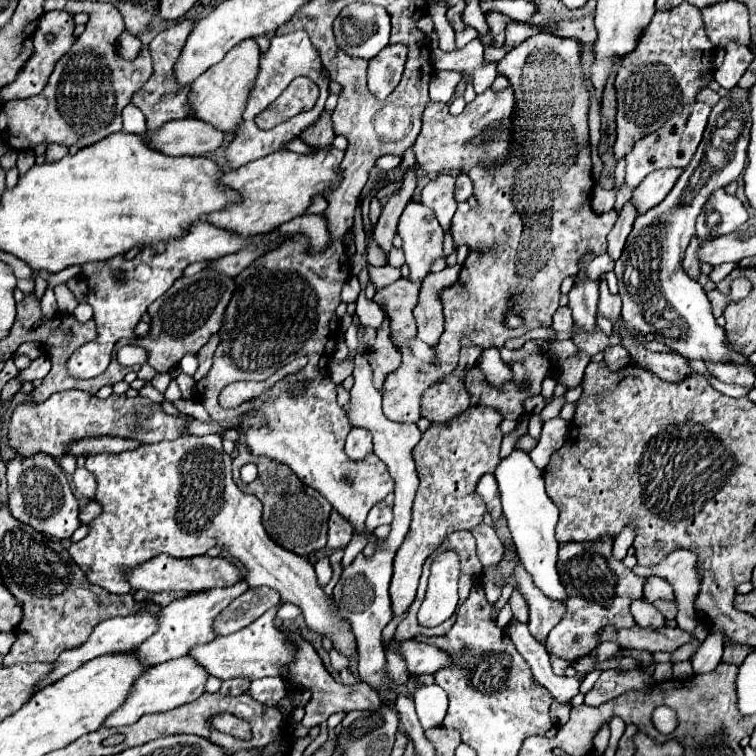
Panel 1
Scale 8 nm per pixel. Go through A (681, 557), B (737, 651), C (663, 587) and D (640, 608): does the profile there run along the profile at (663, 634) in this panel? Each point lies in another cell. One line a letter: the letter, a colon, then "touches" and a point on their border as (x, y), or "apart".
A: touches (684, 630)
B: apart
C: apart
D: touches (649, 627)

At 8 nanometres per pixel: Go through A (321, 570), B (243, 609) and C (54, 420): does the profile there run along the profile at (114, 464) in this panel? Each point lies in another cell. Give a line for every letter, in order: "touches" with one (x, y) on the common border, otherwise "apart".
A: touches (316, 577)
B: touches (270, 587)
C: touches (164, 440)

